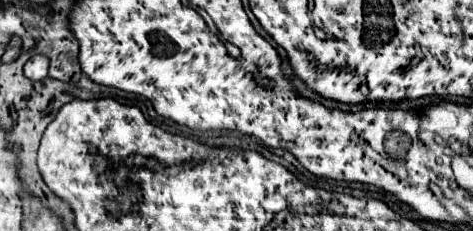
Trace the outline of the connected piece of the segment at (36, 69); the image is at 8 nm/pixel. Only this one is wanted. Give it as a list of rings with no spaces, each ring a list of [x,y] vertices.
[[[33,55],[27,63],[25,63],[25,77],[29,77],[31,81],[41,81],[47,77],[49,71],[49,59],[45,55]]]

